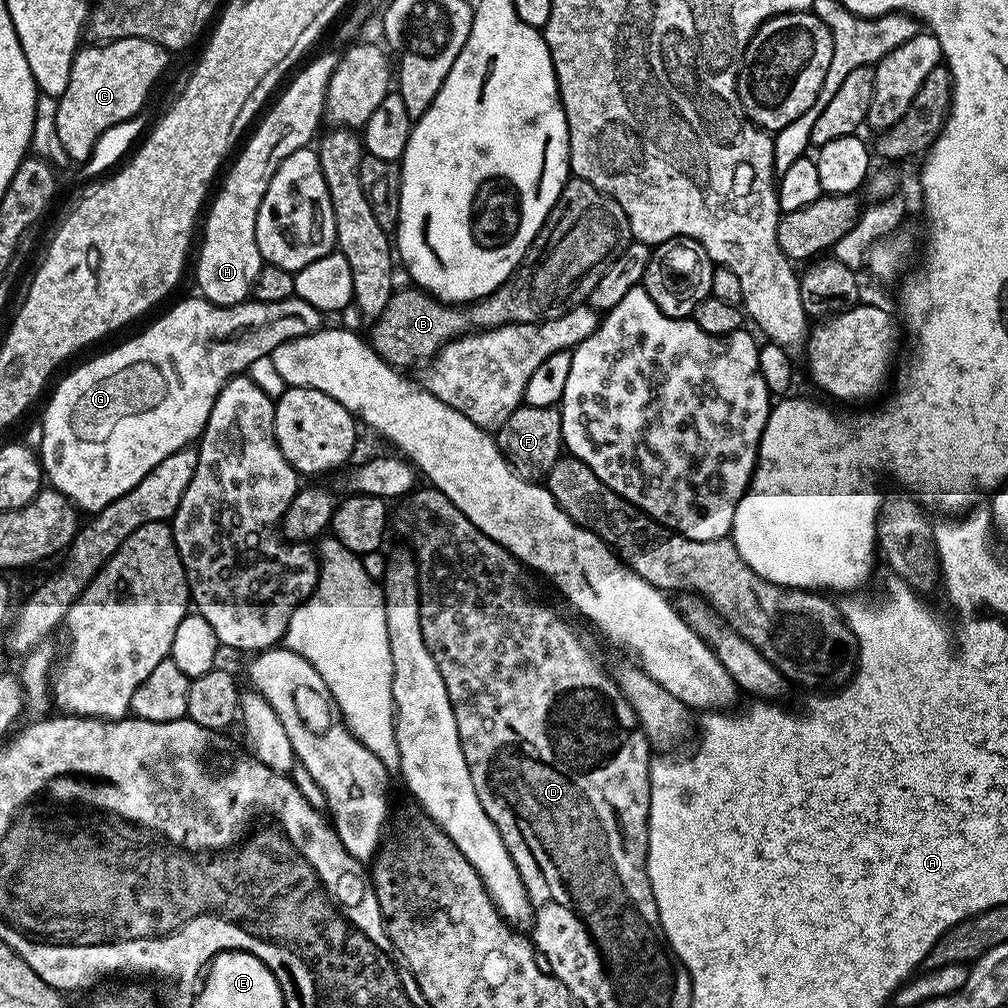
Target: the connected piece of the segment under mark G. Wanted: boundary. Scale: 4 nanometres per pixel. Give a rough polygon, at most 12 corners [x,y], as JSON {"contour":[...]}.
{"contour":[[305,300],[176,304],[44,408],[81,513],[199,441],[234,376],[322,327]]}

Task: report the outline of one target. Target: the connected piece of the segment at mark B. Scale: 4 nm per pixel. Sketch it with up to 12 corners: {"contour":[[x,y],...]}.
{"contour":[[570,178],[515,272],[468,306],[393,291],[373,350],[408,370],[457,336],[557,320],[633,239]]}

